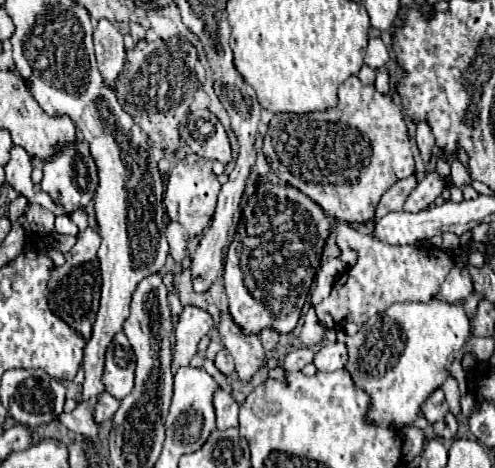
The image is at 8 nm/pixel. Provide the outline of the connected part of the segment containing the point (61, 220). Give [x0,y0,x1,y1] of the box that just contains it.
[56,215,78,235]

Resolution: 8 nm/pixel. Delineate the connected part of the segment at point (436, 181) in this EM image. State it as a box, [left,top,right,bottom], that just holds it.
[404,171,452,213]

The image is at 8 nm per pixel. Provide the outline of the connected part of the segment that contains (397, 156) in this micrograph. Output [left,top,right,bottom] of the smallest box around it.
[264,75,416,225]

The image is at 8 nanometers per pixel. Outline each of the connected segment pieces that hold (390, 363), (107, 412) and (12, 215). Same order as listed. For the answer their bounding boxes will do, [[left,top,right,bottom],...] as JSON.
[[346,297,472,429],[94,393,120,423],[8,195,29,222]]

